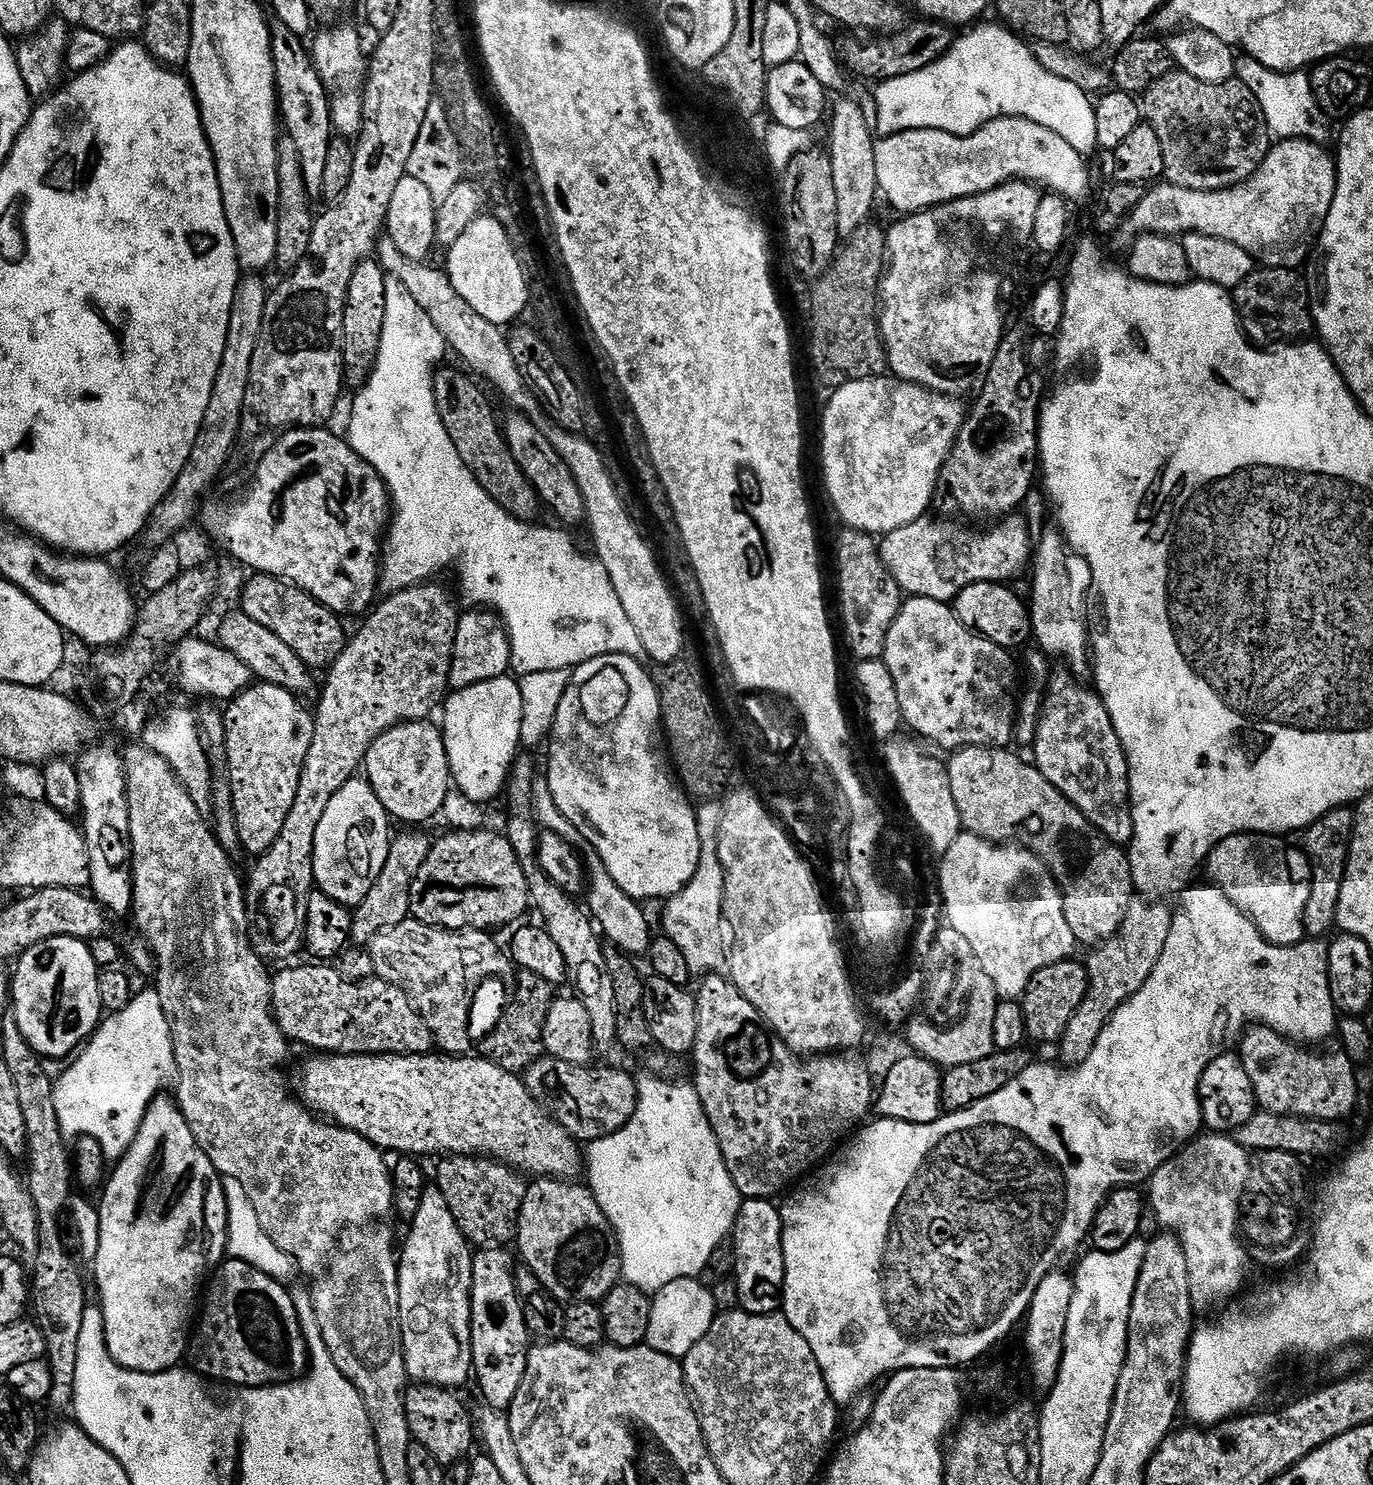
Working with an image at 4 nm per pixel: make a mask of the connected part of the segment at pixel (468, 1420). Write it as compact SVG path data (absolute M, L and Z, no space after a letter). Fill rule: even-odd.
M432 1385L412 1386L404 1393L413 1441L426 1446L436 1461L445 1466L461 1463L465 1459L464 1455L472 1448L472 1440L474 1444L473 1413L468 1413L467 1406L456 1395L455 1391Z

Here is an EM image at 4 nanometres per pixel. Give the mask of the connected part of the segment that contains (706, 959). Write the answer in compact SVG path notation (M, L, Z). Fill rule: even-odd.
M704 824L704 841L700 843L700 865L694 878L664 906L663 935L670 937L674 946L678 946L682 954L686 954L689 969L693 973L700 972L699 974L723 973L726 968L724 871L718 858L718 838L712 840L712 824Z

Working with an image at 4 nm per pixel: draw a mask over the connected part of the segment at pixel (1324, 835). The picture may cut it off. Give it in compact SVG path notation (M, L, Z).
M1351 807L1331 808L1318 822L1304 829L1304 852L1312 863L1312 884L1307 885L1308 901L1304 911L1304 930L1309 937L1320 938L1328 932L1338 920L1340 911L1340 891L1344 881L1344 871L1348 865L1348 842L1352 839L1355 811Z

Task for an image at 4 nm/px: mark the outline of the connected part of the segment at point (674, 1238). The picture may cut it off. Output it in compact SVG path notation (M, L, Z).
M648 1076L636 1085L636 1109L626 1126L612 1136L603 1136L600 1140L593 1140L586 1148L586 1176L587 1187L592 1189L592 1196L598 1202L602 1214L610 1222L620 1243L620 1257L622 1258L622 1276L627 1283L640 1288L649 1294L662 1290L662 1286L670 1286L670 1282L690 1280L699 1277L704 1267L710 1262L710 1254L718 1250L723 1240L729 1239L730 1233L736 1227L736 1216L740 1212L742 1197L734 1186L734 1178L730 1178L730 1170L726 1170L726 1162L722 1158L722 1150L714 1130L704 1113L702 1102L698 1098L695 1087L688 1084L671 1084L668 1080L659 1080L656 1076Z

